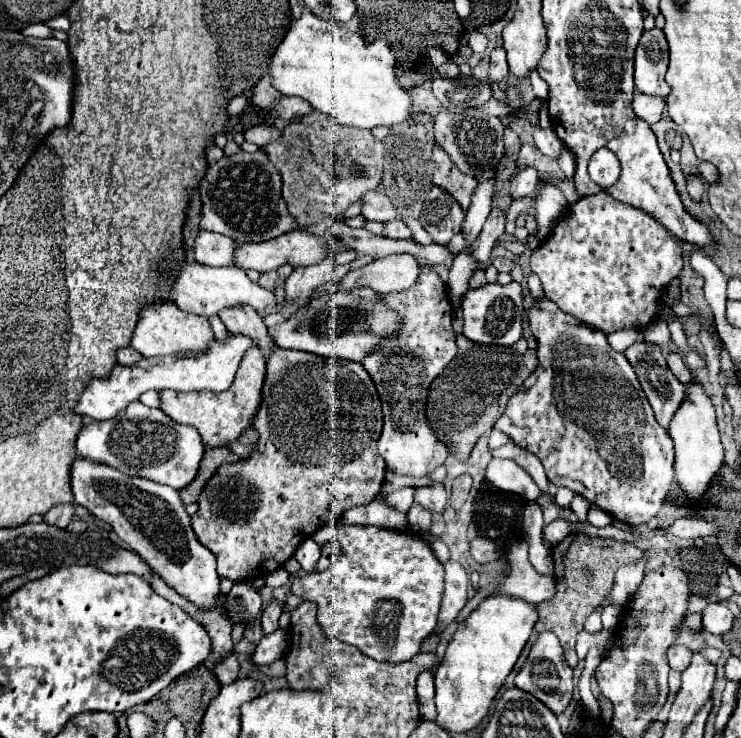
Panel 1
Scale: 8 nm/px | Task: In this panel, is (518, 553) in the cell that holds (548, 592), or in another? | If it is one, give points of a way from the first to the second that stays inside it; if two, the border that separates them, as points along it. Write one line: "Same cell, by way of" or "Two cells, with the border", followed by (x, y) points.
Same cell, by way of (538, 593)

